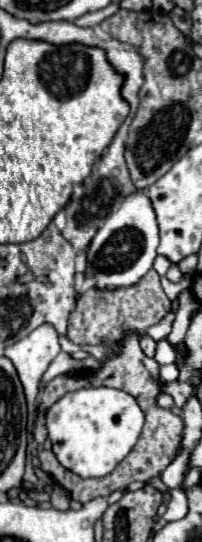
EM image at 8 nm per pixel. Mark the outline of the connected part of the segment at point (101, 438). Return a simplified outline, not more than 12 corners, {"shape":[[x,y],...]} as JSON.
{"shape":[[82,388],[46,416],[58,462],[110,474],[144,414],[124,390]]}

